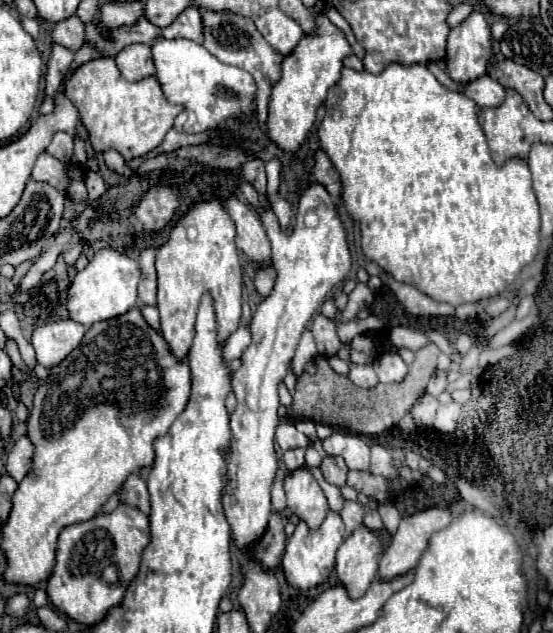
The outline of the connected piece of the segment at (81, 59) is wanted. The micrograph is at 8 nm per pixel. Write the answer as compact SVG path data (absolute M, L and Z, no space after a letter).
M84 45L82 49L76 51L76 61L70 65L70 69L76 69L76 67L80 67L82 63L86 63L86 61L90 61L90 59L96 59L96 57L100 57L100 55L96 53L96 49L92 49L92 45Z

